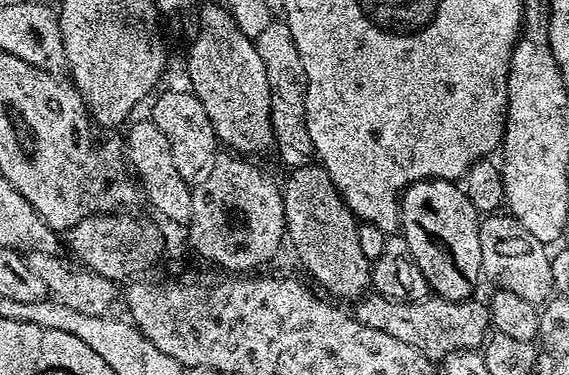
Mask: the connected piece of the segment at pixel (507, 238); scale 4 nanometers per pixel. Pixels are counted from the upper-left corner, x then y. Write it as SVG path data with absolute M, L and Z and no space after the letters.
M497 213L481 218L480 240L482 241L482 275L497 288L516 293L523 300L540 305L553 294L549 248L538 237L526 233L517 219L507 213Z

